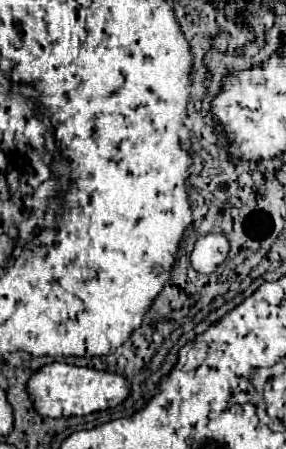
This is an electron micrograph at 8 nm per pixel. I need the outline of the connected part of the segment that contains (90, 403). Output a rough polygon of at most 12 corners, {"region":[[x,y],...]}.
{"region":[[51,362],[27,394],[49,418],[85,416],[121,404],[119,374]]}

